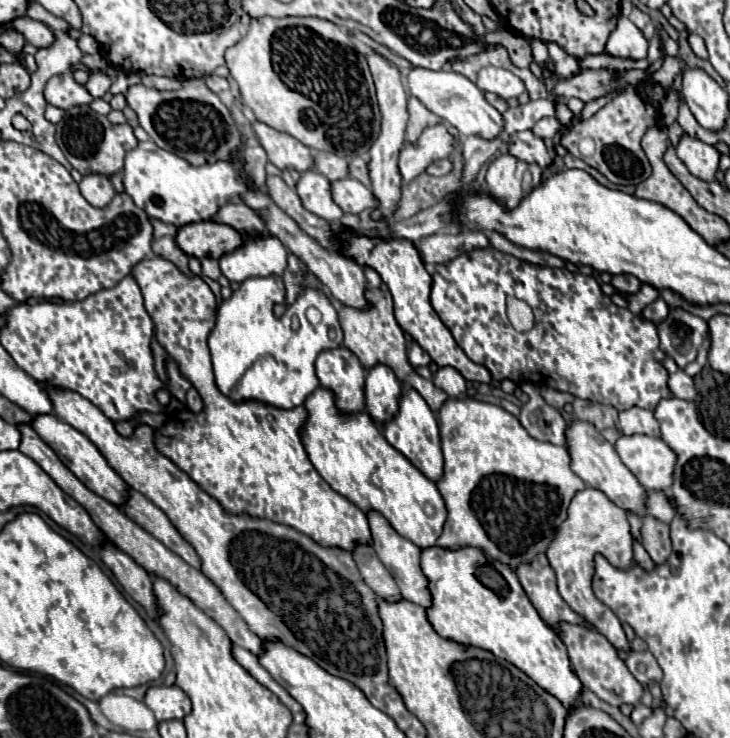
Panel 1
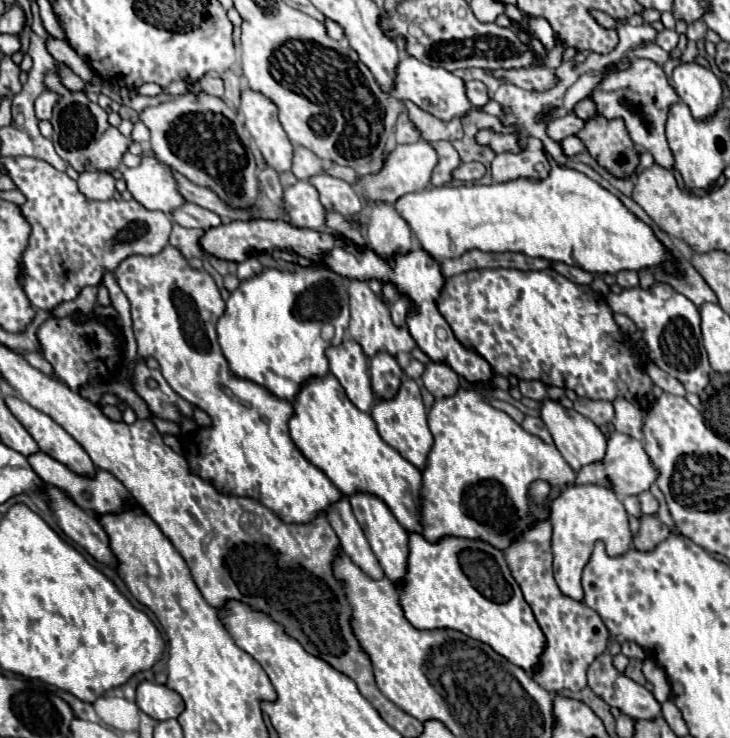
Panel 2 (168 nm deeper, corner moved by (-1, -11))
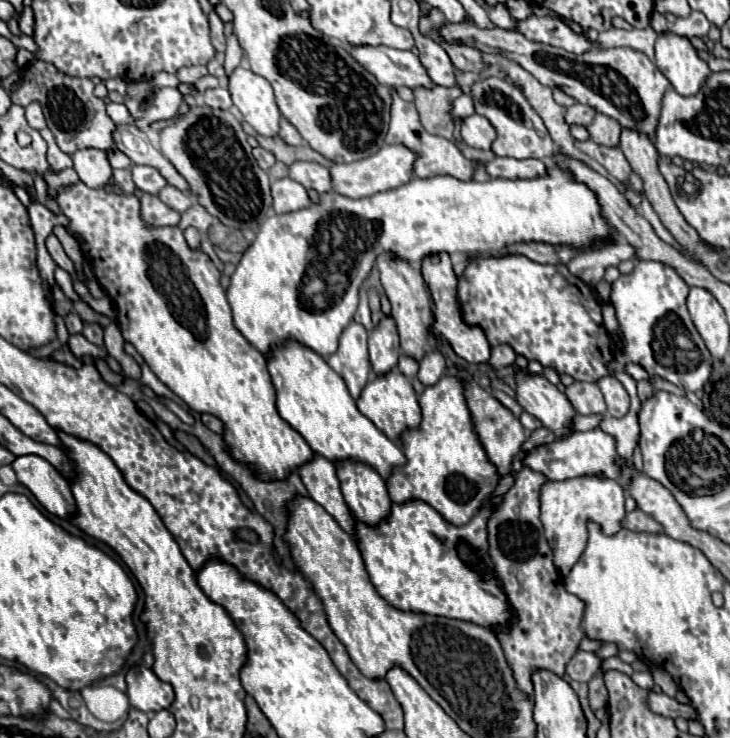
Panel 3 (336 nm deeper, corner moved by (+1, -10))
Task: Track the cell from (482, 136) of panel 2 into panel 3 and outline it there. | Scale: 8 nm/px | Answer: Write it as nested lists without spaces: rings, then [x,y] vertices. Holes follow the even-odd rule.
[[[469,115],[461,121],[461,139],[477,149],[491,149],[491,143],[495,139],[493,125],[483,115]]]

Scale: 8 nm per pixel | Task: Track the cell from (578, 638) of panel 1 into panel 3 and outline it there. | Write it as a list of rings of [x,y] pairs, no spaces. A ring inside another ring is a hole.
[[[649,693],[649,707],[651,711],[663,715],[663,717],[685,717],[691,721],[697,721],[697,711],[693,711],[693,705],[679,703],[677,699],[665,695],[665,693]]]

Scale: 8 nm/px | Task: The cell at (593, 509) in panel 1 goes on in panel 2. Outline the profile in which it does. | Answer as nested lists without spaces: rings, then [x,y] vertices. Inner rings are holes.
[[[597,484],[569,486],[551,504],[551,526],[553,526],[551,552],[553,552],[555,582],[565,596],[583,602],[581,572],[587,566],[587,560],[591,558],[595,542],[603,542],[609,556],[623,556],[623,552],[627,552],[631,546],[627,512],[623,504],[617,500],[615,492],[605,486]]]

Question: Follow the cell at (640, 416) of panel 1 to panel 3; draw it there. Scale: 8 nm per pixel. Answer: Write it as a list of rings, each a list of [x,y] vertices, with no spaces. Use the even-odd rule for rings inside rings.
[[[605,375],[605,379],[597,381],[599,389],[603,391],[605,403],[607,403],[607,413],[611,417],[623,417],[629,411],[629,395],[621,381],[613,375]]]

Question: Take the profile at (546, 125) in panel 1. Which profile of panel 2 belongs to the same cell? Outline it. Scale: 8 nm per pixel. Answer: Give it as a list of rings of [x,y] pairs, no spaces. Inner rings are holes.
[[[569,114],[569,116],[565,116],[565,118],[557,118],[557,120],[549,122],[549,126],[547,126],[547,136],[549,136],[553,142],[561,142],[563,138],[577,134],[583,126],[585,126],[585,122],[583,122],[581,118]]]

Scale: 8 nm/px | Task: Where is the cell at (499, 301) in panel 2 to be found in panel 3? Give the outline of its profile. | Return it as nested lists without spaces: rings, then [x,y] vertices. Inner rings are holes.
[[[471,255],[469,257],[469,263],[465,267],[465,273],[459,281],[459,303],[461,303],[461,309],[463,309],[463,319],[469,323],[469,325],[481,325],[487,339],[489,339],[489,345],[495,347],[495,345],[501,345],[501,343],[509,343],[515,353],[519,355],[525,355],[529,361],[537,359],[541,361],[543,367],[555,367],[561,375],[567,373],[571,375],[573,379],[577,381],[599,381],[603,375],[609,375],[611,371],[607,369],[607,363],[613,359],[613,343],[611,343],[611,337],[603,325],[603,317],[601,317],[601,309],[599,309],[599,301],[597,301],[597,293],[593,287],[585,285],[581,279],[577,279],[575,275],[569,273],[569,269],[565,265],[543,265],[543,263],[533,263],[531,259],[525,259],[525,255],[503,255],[503,257],[495,257],[495,255]]]

